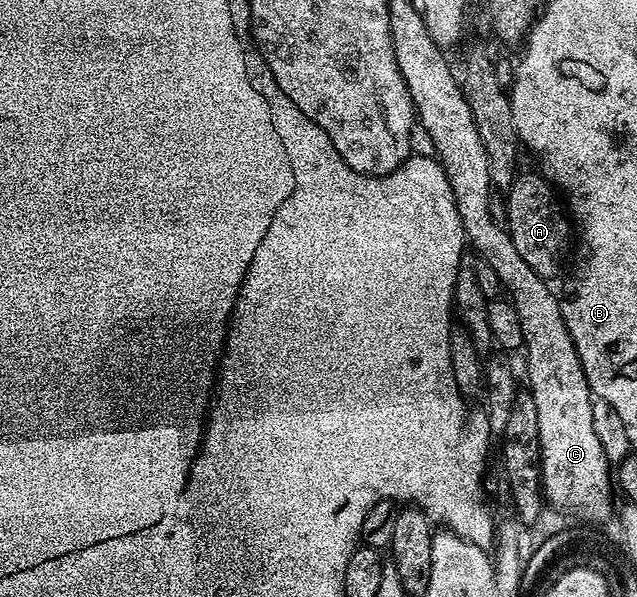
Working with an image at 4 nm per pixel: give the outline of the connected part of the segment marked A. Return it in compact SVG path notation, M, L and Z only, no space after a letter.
M536 172L522 174L515 179L506 194L506 227L516 250L527 261L529 267L541 278L554 280L566 262L569 248L570 251L572 248L572 224L571 221L569 224L565 205L550 180Z

